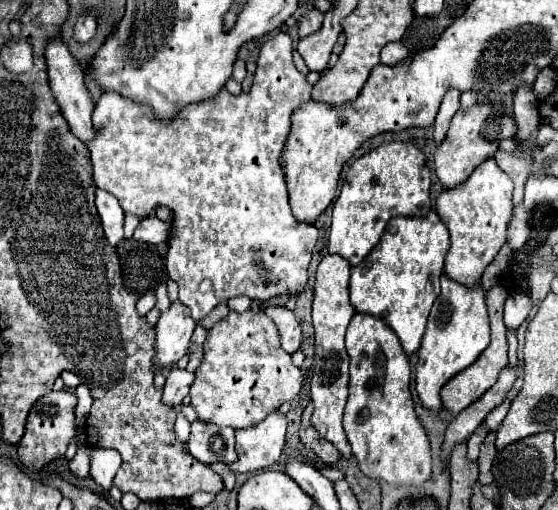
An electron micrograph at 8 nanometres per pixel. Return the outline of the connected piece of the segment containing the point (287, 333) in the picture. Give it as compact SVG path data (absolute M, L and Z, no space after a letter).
M265 308L265 314L275 322L281 338L281 348L289 354L299 350L301 326L289 308Z

